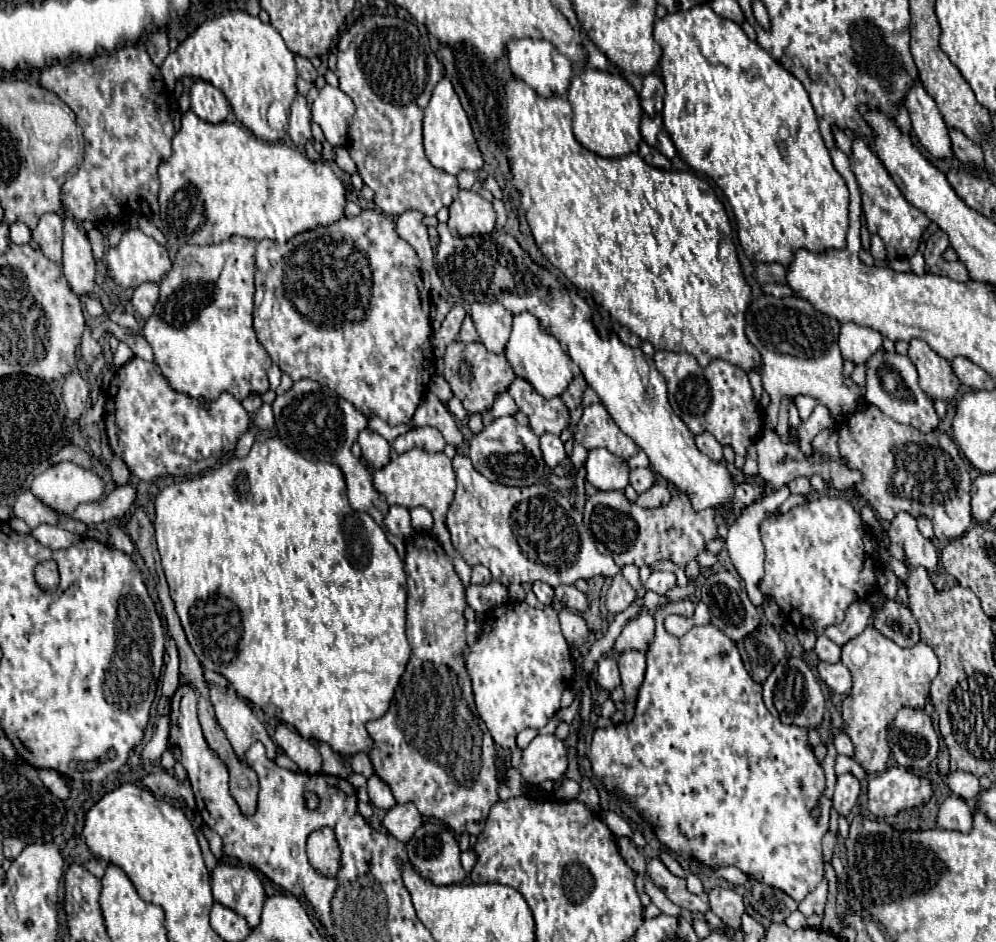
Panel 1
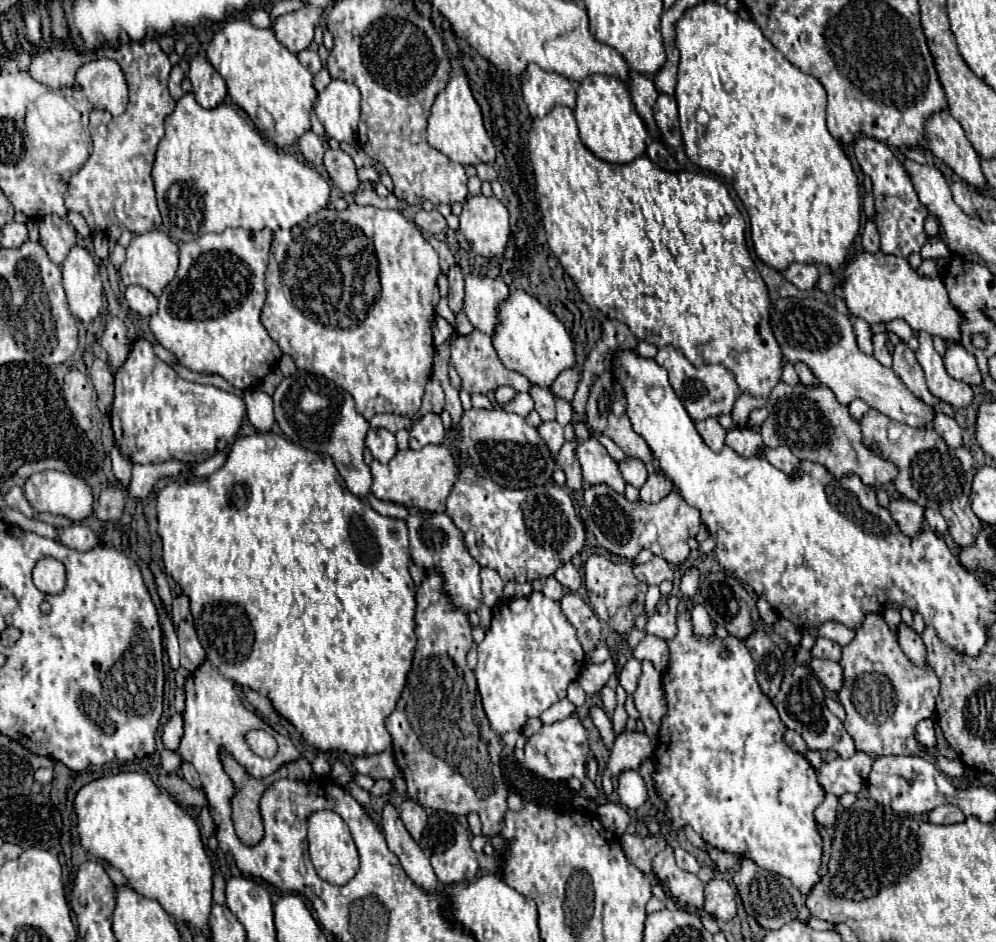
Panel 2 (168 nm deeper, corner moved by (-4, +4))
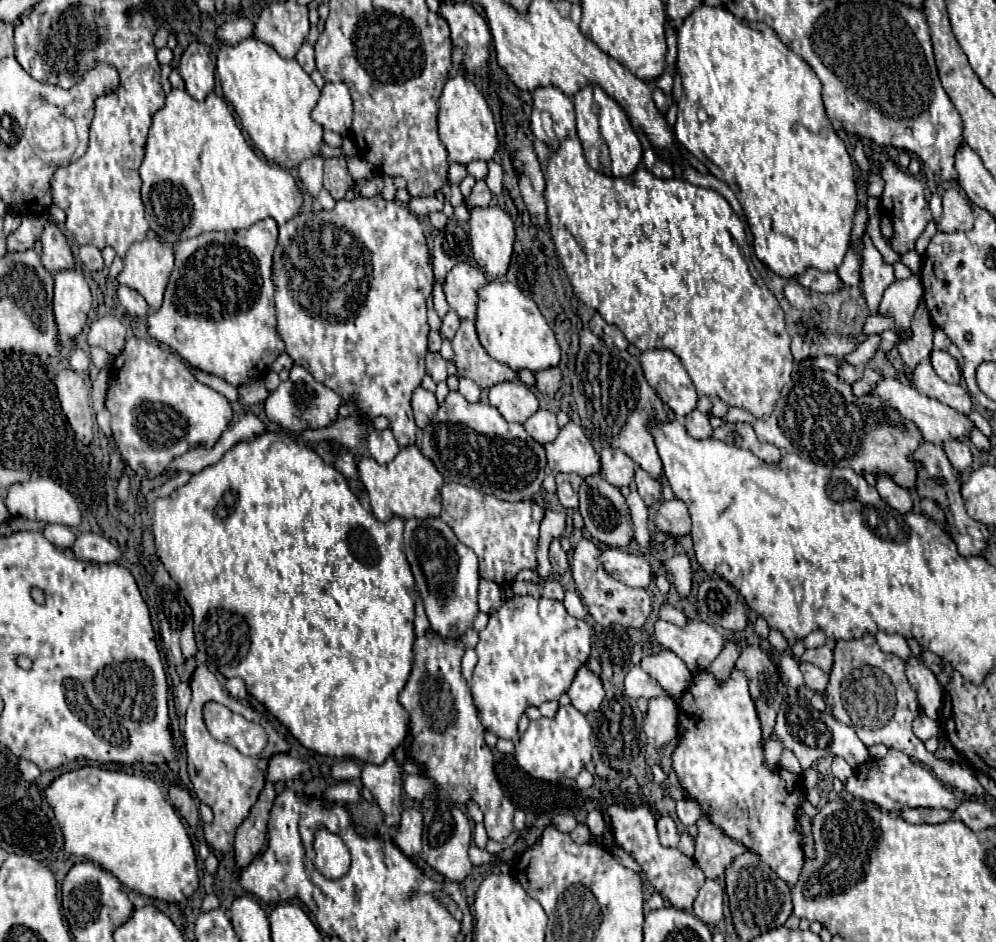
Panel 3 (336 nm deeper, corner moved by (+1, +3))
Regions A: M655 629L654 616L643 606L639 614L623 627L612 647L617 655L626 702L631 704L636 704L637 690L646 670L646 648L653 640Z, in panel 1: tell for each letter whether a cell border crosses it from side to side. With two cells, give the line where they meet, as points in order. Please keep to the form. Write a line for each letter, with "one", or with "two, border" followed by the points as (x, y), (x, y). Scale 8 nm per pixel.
A: two, border (644, 652), (631, 648), (623, 650), (617, 655)

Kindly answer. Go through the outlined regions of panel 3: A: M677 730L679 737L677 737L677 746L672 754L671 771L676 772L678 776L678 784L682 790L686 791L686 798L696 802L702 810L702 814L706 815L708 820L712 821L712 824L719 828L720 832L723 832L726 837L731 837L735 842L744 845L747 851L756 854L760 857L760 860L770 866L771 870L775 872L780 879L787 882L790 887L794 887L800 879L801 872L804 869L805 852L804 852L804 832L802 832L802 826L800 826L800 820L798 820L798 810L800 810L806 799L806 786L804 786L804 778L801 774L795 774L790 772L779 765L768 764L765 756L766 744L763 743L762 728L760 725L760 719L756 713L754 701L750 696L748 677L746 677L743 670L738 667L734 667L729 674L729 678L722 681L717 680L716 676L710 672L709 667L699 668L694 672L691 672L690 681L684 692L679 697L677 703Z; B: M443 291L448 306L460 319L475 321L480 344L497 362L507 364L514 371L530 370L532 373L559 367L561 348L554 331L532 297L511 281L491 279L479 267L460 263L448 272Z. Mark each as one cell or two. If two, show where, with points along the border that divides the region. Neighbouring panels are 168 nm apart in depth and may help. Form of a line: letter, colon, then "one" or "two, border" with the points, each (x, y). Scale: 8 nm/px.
A: one
B: two, border (491, 279), (476, 294), (475, 321)

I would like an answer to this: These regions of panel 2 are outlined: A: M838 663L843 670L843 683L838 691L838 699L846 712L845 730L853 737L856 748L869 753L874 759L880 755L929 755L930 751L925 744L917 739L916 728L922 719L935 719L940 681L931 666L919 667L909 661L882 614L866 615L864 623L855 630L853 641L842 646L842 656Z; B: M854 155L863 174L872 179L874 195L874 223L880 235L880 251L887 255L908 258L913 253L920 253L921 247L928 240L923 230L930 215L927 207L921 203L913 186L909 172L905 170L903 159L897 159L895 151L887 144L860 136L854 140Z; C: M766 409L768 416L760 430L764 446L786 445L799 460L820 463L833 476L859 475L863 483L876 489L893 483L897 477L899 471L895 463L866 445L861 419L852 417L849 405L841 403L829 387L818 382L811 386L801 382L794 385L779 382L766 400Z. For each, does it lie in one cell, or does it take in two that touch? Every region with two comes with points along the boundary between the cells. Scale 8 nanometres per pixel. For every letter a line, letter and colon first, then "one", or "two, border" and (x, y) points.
A: one
B: one
C: one

